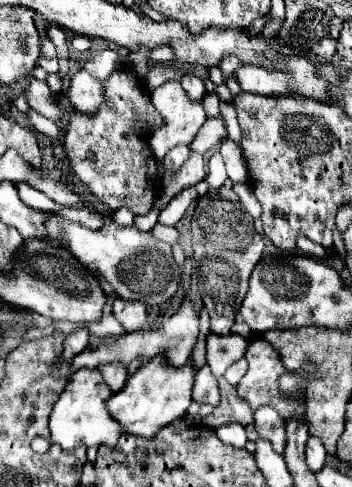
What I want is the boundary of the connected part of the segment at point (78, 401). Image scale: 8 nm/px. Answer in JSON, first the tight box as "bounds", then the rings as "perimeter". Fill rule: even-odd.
{"bounds":[49,369,121,451],"perimeter":[[[79,369],[71,375],[69,383],[65,385],[63,393],[59,395],[59,401],[53,405],[51,417],[49,417],[49,429],[51,429],[51,443],[57,443],[63,451],[73,451],[79,445],[91,447],[91,445],[115,445],[115,441],[121,435],[119,423],[113,421],[113,417],[105,409],[105,399],[111,397],[111,389],[103,383],[103,377],[97,369]]]}

